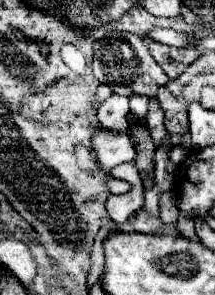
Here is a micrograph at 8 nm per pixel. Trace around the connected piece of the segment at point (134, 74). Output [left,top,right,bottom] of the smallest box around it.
[93,34,169,96]

